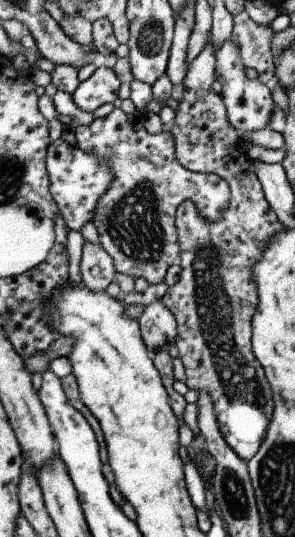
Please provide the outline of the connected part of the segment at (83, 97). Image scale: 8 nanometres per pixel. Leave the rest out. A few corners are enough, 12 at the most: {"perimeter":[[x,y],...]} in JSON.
{"perimeter":[[97,68],[74,94],[77,105],[94,112],[120,99],[117,71]]}

